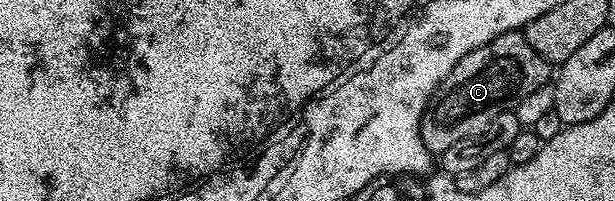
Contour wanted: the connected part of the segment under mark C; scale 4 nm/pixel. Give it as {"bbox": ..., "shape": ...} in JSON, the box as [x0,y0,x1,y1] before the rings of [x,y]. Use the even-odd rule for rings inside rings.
{"bbox":[420,30,550,156],"shape":[[[511,30],[482,44],[482,48],[474,48],[474,52],[462,56],[462,60],[454,64],[450,76],[446,76],[446,80],[442,80],[440,87],[432,93],[432,99],[428,101],[428,107],[424,109],[424,115],[420,121],[422,144],[426,144],[431,154],[440,156],[451,146],[456,146],[467,138],[479,139],[484,129],[494,120],[494,116],[515,111],[516,105],[526,100],[526,96],[530,96],[534,88],[549,85],[548,70],[550,70],[550,63],[538,52],[534,52],[534,48],[530,48],[530,44],[520,30]]]}

